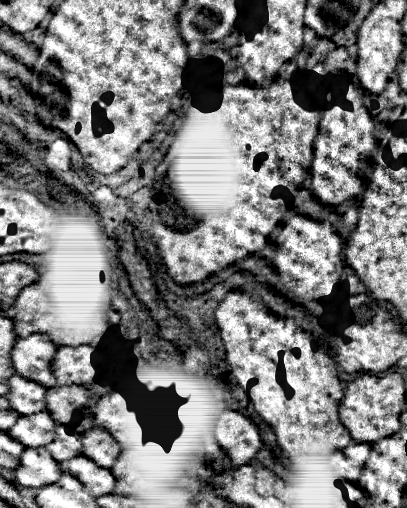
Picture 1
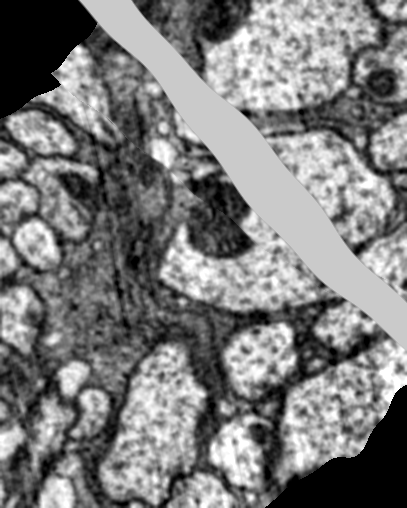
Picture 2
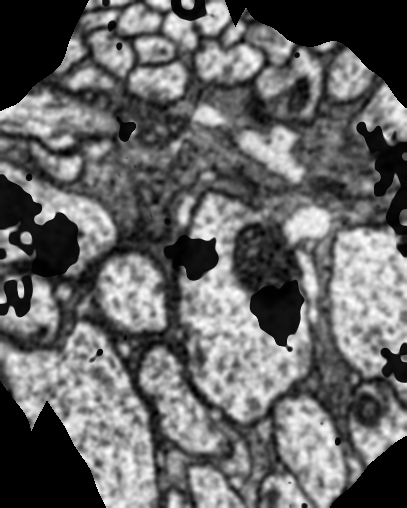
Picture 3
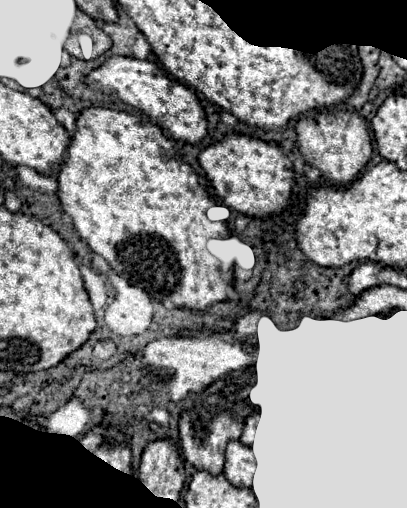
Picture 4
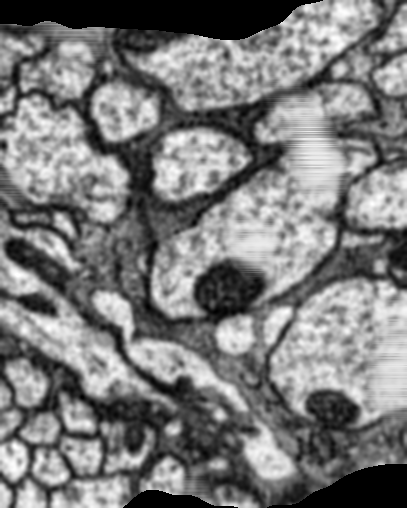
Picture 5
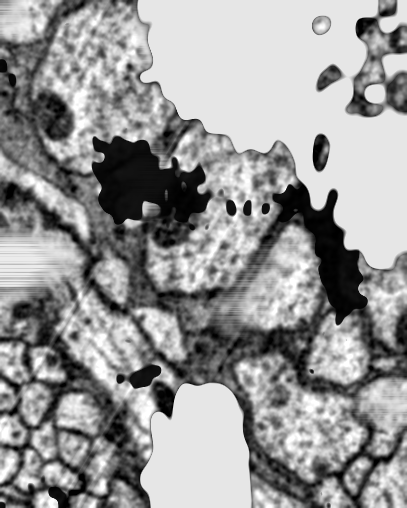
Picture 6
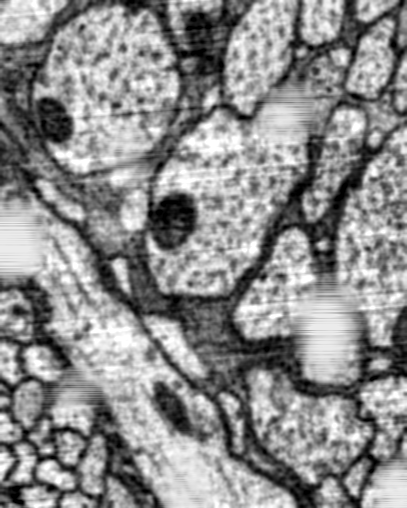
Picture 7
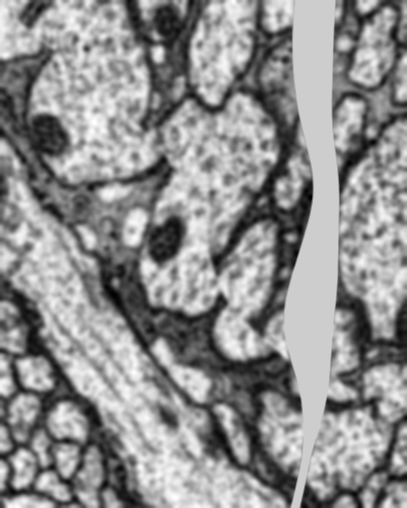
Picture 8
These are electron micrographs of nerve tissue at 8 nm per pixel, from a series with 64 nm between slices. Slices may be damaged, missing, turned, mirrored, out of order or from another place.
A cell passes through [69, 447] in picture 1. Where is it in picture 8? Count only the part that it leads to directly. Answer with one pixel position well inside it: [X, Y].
[41, 445]

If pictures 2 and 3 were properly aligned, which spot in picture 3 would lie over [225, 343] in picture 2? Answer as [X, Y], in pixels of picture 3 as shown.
[145, 265]

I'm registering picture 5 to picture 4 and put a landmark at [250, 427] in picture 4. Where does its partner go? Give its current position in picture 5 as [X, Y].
[89, 413]

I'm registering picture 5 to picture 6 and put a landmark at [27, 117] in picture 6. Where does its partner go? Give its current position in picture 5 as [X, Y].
[326, 433]

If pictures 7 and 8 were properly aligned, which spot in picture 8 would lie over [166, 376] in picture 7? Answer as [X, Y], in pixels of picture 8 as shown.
[159, 389]

